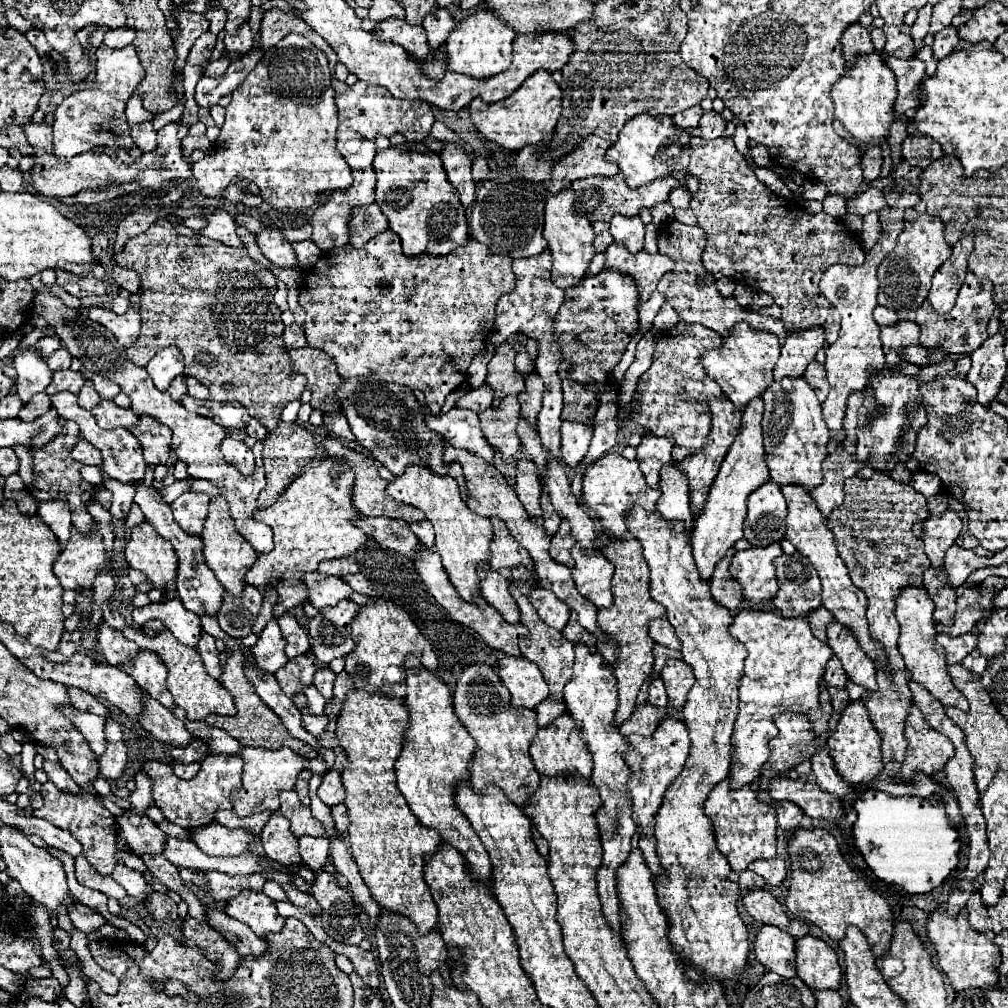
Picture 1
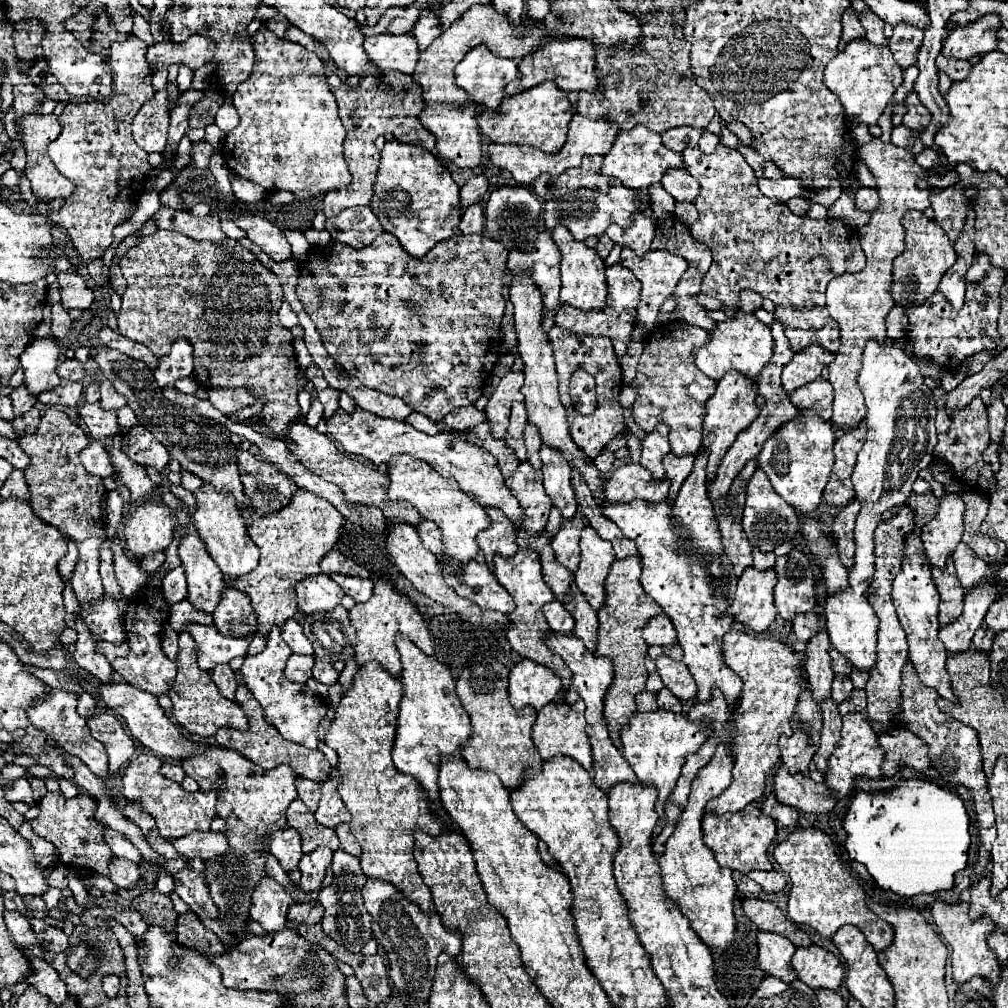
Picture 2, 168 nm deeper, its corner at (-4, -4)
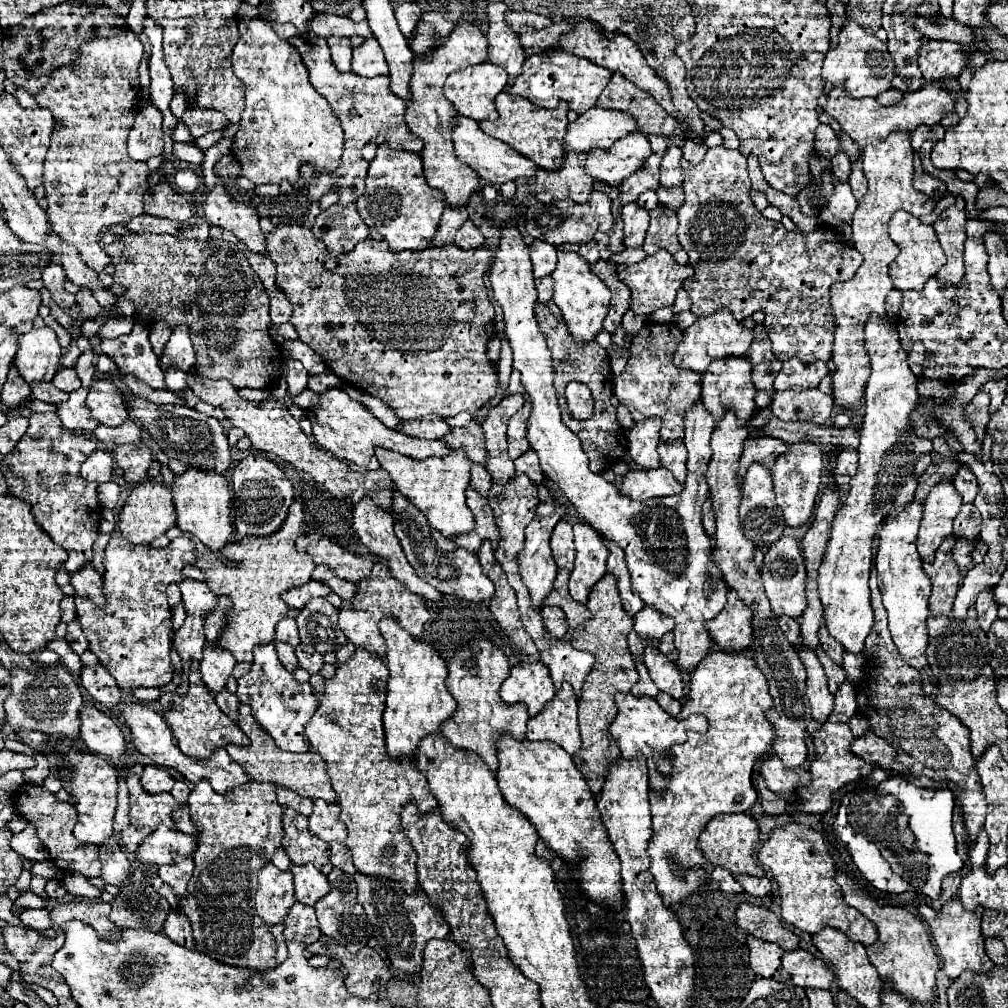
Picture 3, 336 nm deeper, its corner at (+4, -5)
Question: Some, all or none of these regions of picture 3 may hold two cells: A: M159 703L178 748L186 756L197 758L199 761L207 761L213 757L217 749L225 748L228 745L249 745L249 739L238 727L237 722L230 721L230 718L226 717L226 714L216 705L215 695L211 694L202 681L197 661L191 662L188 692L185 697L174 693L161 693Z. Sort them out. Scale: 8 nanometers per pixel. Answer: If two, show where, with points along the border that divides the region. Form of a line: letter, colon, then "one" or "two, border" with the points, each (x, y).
A: one

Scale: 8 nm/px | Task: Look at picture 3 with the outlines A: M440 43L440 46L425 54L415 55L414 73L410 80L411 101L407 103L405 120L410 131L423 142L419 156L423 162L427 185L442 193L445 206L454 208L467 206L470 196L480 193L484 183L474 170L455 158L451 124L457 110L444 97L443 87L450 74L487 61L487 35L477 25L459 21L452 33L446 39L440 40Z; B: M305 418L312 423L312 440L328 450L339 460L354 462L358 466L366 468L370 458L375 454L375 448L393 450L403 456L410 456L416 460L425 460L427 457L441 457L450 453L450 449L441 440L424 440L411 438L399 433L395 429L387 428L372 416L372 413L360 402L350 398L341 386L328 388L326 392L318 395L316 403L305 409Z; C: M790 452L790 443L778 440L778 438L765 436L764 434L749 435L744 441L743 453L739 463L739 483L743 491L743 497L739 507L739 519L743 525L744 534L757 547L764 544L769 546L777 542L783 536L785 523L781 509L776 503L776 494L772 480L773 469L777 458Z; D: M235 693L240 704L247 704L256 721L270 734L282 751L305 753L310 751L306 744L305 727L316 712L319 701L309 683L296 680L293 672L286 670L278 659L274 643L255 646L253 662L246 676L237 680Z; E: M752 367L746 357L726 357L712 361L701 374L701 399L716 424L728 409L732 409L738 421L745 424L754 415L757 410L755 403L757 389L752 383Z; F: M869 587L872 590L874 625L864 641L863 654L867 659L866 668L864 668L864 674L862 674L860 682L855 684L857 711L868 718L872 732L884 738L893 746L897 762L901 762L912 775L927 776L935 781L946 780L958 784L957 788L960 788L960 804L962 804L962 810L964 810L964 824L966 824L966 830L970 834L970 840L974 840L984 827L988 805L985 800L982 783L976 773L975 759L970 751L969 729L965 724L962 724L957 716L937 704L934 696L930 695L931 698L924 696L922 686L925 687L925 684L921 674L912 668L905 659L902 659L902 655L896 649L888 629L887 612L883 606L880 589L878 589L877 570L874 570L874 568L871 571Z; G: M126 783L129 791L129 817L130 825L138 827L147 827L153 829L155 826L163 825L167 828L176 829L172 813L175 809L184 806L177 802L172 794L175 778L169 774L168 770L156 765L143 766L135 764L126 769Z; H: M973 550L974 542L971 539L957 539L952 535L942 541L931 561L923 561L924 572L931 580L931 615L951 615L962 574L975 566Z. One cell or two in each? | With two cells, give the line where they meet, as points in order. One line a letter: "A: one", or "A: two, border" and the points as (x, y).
A: one
B: one
C: two, border (770, 469), (761, 464), (752, 463), (747, 468), (740, 484)
D: one
E: one
F: one
G: two, border (145, 767), (139, 778), (141, 787), (147, 793), (168, 792)
H: two, border (957, 539), (952, 549), (952, 556), (962, 573)

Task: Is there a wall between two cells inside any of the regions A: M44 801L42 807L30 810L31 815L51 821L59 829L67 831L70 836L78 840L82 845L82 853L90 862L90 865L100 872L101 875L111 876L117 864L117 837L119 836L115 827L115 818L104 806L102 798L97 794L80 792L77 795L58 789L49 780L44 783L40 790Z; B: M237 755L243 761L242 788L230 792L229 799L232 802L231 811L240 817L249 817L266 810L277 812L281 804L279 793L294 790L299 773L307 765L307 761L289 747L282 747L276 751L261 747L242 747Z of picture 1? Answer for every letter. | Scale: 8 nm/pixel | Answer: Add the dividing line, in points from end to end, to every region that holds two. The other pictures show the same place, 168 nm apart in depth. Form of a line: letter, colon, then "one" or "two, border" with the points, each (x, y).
A: one
B: one

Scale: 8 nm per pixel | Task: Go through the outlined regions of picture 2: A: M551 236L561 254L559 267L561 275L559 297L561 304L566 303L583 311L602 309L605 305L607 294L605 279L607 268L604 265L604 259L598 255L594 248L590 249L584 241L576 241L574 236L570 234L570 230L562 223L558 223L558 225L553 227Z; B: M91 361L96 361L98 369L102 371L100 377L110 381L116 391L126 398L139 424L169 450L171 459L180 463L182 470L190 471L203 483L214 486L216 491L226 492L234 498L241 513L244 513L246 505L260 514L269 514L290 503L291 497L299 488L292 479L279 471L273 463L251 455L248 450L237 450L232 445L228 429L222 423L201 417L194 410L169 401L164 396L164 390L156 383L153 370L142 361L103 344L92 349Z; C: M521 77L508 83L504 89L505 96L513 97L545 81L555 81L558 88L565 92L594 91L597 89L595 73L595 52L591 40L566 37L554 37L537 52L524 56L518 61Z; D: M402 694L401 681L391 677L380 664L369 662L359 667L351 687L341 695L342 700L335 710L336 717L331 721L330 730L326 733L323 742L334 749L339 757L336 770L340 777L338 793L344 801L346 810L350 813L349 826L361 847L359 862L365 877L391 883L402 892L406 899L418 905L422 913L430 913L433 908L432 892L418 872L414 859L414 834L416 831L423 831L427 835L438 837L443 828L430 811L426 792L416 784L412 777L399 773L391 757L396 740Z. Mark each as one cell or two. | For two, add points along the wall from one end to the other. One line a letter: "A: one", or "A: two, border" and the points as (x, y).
A: one
B: two, border (237, 450), (236, 464), (247, 504)
C: one
D: one

